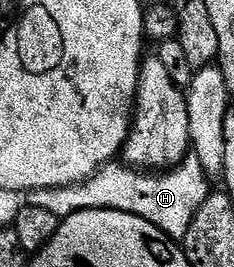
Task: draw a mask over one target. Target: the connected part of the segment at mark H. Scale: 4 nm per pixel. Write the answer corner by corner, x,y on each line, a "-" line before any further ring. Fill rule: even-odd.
195,155
183,158
179,165
174,165
172,169
164,171
142,171
126,167
121,163
110,163
105,165
96,177
89,178
82,185
68,185
59,189
40,189
28,194
27,204
31,207
39,207
39,211
51,211
51,215
62,219
88,209
110,209
139,215
150,221
155,227
159,227
159,231
167,234
170,241
181,243
184,242
199,207
203,207
203,203
209,198
211,192
209,185
211,185
211,178
203,171
203,163
199,163
199,159

